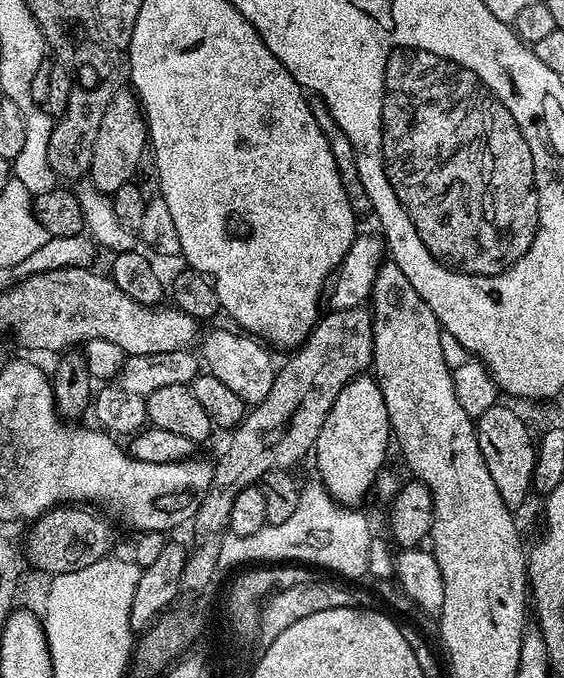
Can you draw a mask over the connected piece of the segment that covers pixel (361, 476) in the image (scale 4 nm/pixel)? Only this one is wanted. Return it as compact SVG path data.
M361 374L354 377L342 390L342 394L334 398L334 406L330 406L326 422L322 422L322 430L314 449L316 468L320 471L318 480L333 500L341 505L356 506L368 491L373 491L385 467L388 440L390 444L392 439L392 424L388 421L382 390L371 375Z

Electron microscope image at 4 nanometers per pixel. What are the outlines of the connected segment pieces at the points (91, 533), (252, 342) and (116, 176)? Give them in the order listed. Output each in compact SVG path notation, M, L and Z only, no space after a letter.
M57 506L49 508L42 516L37 516L32 529L28 532L28 541L24 548L28 551L28 560L40 572L54 578L58 574L70 574L82 566L99 565L100 561L109 555L112 543L116 540L116 532L112 529L113 521L103 511L92 506Z
M216 328L205 336L203 333L198 344L203 367L214 378L218 378L218 382L230 386L230 390L234 390L234 394L238 394L238 398L242 398L245 405L258 405L266 398L266 394L270 394L270 388L274 386L277 365L272 364L273 353L259 339L243 331L228 328Z
M117 90L110 98L102 116L102 124L98 129L97 140L92 146L92 161L88 171L90 179L96 183L96 188L105 194L117 192L123 184L129 183L140 164L140 159L146 156L148 144L148 124L144 121L144 111L136 93L131 90Z

